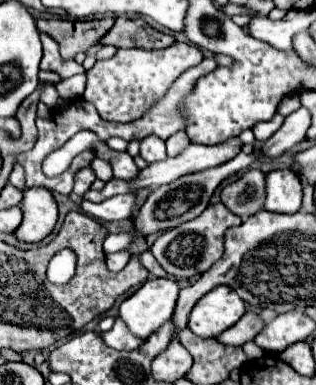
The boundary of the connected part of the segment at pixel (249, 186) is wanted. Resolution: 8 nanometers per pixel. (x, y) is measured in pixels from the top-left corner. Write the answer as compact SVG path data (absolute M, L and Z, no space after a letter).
M248 169L240 179L222 189L222 203L240 217L250 217L264 205L264 173Z

